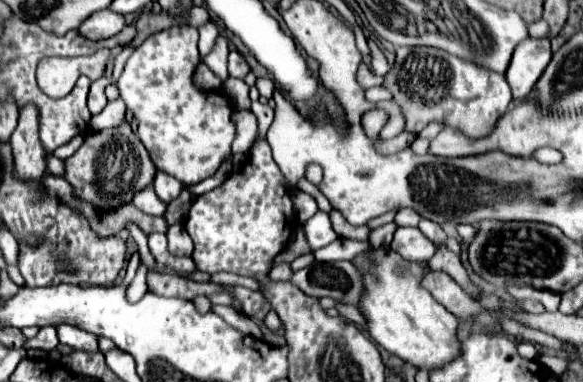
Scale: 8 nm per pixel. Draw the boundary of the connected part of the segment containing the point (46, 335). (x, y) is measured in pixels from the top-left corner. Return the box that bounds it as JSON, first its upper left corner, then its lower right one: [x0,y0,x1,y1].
[26,327,58,351]

